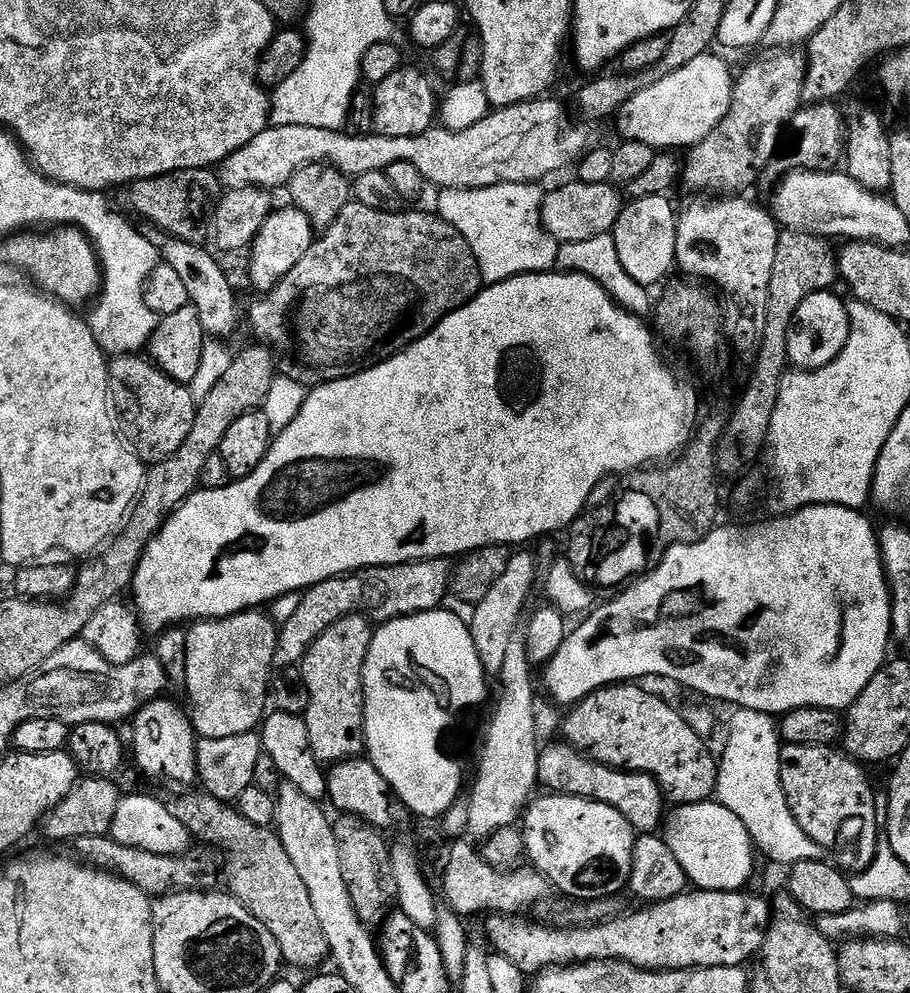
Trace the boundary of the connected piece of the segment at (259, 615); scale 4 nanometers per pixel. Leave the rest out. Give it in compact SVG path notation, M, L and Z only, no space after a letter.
M253 610L238 616L228 616L225 620L196 622L187 629L183 681L188 684L188 700L192 703L190 715L197 737L205 740L234 738L247 732L256 732L263 725L270 708L270 685L273 683L278 635L278 624L264 614L263 611Z

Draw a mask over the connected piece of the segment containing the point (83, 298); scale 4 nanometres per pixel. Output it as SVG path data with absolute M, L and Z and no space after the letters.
M62 226L49 232L23 232L13 235L7 241L7 248L4 252L4 260L8 264L13 264L16 268L21 268L29 276L31 283L35 285L41 293L47 294L53 300L59 300L71 308L86 303L88 300L95 301L101 295L103 289L103 265L101 257L98 255L92 241L88 239L83 231L71 226Z

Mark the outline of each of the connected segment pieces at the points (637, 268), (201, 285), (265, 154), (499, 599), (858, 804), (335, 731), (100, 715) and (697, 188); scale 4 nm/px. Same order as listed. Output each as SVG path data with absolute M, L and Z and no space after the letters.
M667 195L651 196L625 203L620 217L610 231L618 248L619 261L622 262L626 274L645 286L653 286L652 284L656 283L659 285L661 282L667 281L669 279L668 271L677 267L678 212L677 209L672 209L672 204L668 199Z
M161 232L153 233L150 239L157 248L161 261L168 264L170 270L175 270L182 282L186 282L191 307L198 310L205 337L215 338L220 342L227 341L227 336L234 335L240 324L240 304L236 301L232 280L224 273L223 266L207 252L205 245L187 243Z
M552 98L527 100L509 108L498 108L489 112L474 126L461 132L451 132L443 126L433 126L429 132L418 134L414 138L386 138L375 134L349 134L335 128L318 126L269 126L258 138L242 146L234 154L221 160L218 165L218 180L228 190L238 188L283 189L298 170L308 164L330 164L349 178L355 178L371 172L382 172L394 162L410 162L422 174L429 185L437 184L437 189L444 188L480 188L498 186L500 183L535 184L544 182L547 176L563 170L567 164L575 165L589 151L588 132L572 124L564 128L564 108Z
M520 550L512 555L506 568L506 574L498 578L494 590L482 598L482 602L475 605L476 612L470 619L474 646L478 650L478 658L483 662L485 669L489 673L499 673L502 662L506 662L510 642L513 636L517 635L520 624L520 615L524 612L524 607L528 604L528 599L532 596L532 587L536 584L536 560L537 557Z
M784 744L780 750L780 777L782 790L788 799L790 810L802 826L804 833L825 853L832 852L831 859L837 868L848 874L864 872L874 862L876 845L882 828L876 825L876 796L872 793L872 784L863 767L851 756L835 747L798 746Z
M362 615L347 616L342 618L330 630L326 630L316 639L307 654L304 655L303 660L298 665L298 675L304 681L306 690L310 690L310 706L304 711L304 721L306 722L306 734L310 734L310 746L314 750L314 758L320 761L321 765L333 766L348 760L355 760L365 751L364 746L364 667L366 666L366 658L368 651L372 645L372 634L374 628L370 623L368 617Z
M91 643L71 645L73 660L69 668L56 668L36 680L36 696L49 708L51 715L66 725L110 724L131 721L152 700L161 699L170 685L167 667L155 654L141 655L125 668L114 666L98 654Z
M776 50L771 54L738 72L726 118L702 142L687 149L682 160L682 184L696 192L692 194L727 198L747 193L744 191L763 177L768 163L777 155L785 128L802 107L806 56L800 50Z

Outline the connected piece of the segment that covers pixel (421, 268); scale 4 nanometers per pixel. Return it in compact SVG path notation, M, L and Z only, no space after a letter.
M349 201L287 279L272 292L263 293L253 306L252 328L260 339L257 341L277 353L289 352L296 363L295 375L305 385L345 380L397 356L485 287L478 258L454 226L432 212L404 211L373 210Z

